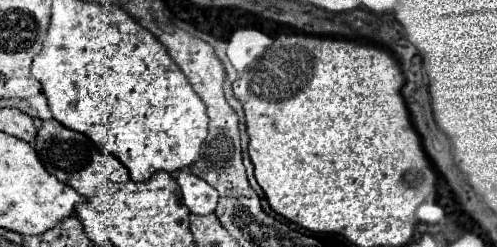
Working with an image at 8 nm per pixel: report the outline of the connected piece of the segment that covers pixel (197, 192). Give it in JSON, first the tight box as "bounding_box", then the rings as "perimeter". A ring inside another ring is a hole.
{"bounding_box":[176,170,218,214],"perimeter":[[[188,170],[178,172],[176,182],[182,190],[182,202],[188,206],[192,214],[210,214],[216,208],[218,192],[206,184],[202,178],[190,174]]]}

